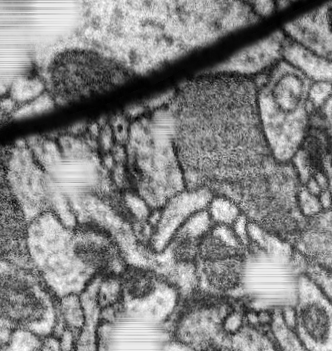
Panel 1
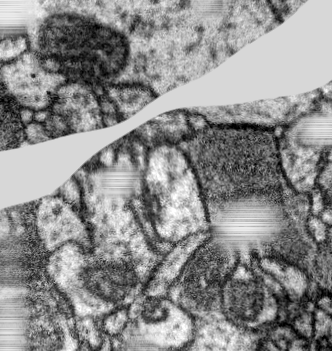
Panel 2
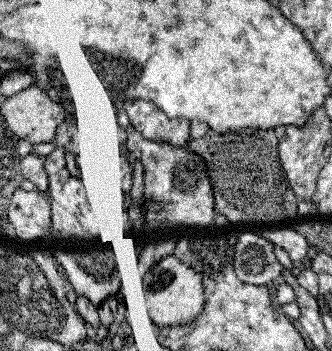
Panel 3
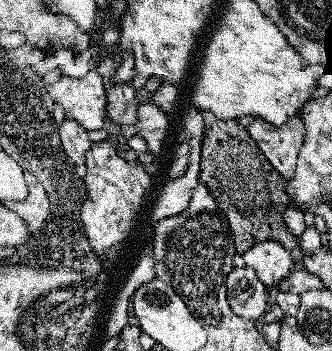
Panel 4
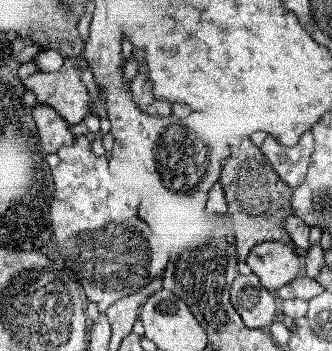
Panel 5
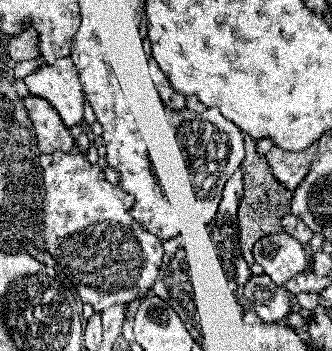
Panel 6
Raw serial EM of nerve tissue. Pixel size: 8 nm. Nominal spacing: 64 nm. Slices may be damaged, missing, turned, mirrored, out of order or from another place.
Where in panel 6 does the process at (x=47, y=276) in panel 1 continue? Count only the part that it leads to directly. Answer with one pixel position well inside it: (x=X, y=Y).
(x=88, y=229)

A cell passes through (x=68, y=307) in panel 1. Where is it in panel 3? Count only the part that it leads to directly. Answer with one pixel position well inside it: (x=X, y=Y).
(x=89, y=314)

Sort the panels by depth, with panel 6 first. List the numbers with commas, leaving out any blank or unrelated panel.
6, 5, 4, 3, 2, 1

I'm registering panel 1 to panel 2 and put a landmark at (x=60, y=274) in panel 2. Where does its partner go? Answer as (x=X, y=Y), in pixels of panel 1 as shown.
(x=44, y=243)

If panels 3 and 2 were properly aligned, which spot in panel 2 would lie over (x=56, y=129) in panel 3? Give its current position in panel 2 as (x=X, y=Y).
(x=62, y=93)

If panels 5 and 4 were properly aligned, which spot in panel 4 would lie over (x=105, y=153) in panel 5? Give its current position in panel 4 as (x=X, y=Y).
(x=135, y=160)

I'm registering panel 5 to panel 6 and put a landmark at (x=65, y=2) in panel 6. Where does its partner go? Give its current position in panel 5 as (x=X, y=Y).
(x=80, y=0)

